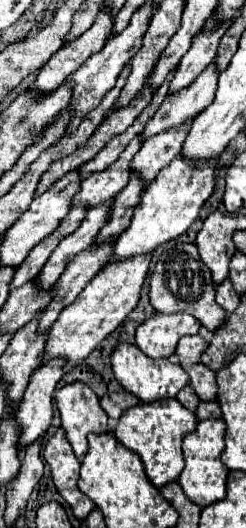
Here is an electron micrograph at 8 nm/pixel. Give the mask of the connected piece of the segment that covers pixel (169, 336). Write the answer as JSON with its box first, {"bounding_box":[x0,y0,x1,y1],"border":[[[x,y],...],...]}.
{"bounding_box":[135,314,199,358],"border":[[[153,314],[147,318],[135,334],[139,350],[151,358],[169,358],[175,352],[179,338],[197,334],[199,320],[189,314]]]}

